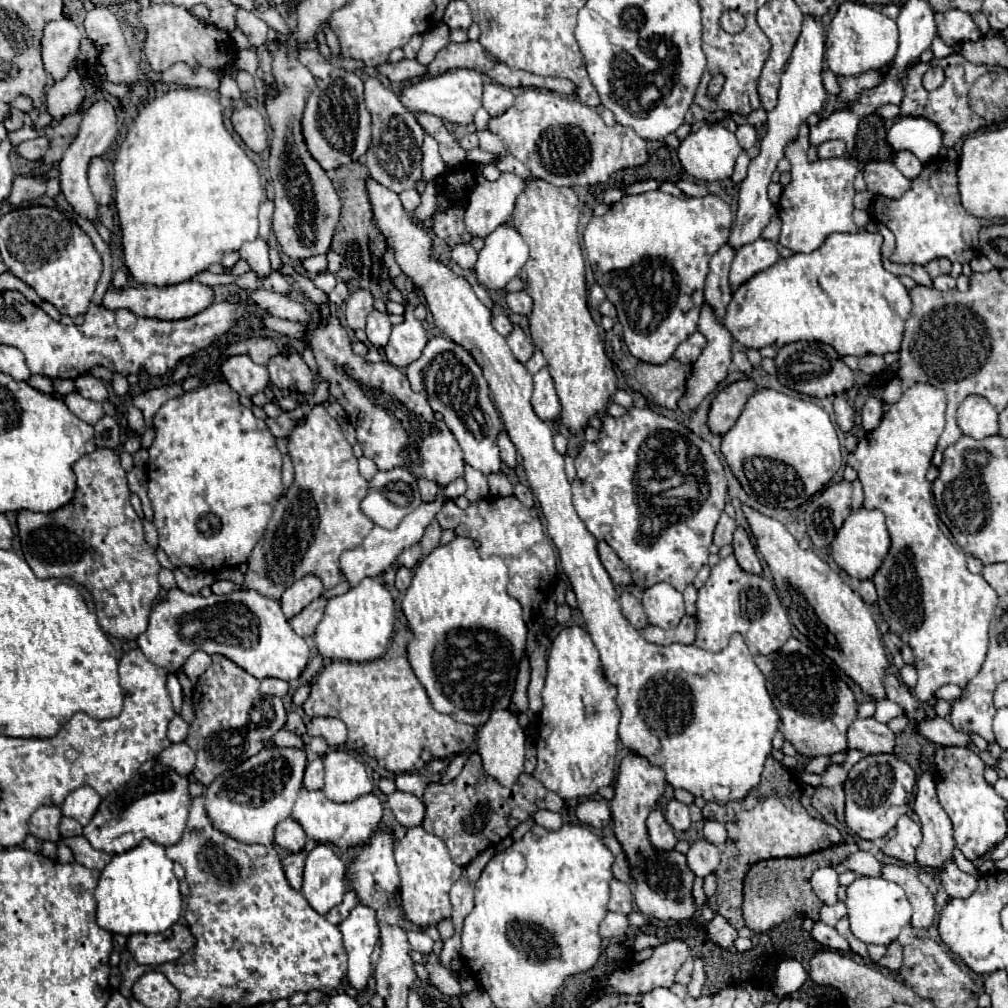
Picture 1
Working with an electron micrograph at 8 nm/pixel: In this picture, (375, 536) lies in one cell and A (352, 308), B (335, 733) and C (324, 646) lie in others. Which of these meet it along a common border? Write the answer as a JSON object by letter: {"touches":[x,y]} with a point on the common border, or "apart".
{"A":"apart","B":"apart","C":{"touches":[363,578]}}

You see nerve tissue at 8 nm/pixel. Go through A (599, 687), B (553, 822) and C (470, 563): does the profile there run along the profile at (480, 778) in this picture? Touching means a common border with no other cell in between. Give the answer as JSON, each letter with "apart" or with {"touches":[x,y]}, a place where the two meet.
{"A":{"touches":[548,788]},"B":{"touches":[547,810]},"C":"apart"}

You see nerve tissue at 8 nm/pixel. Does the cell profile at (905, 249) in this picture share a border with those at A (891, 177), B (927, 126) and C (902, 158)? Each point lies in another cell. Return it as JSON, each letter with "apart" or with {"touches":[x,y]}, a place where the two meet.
{"A":{"touches":[895,198]},"B":{"touches":[931,160]},"C":{"touches":[919,173]}}

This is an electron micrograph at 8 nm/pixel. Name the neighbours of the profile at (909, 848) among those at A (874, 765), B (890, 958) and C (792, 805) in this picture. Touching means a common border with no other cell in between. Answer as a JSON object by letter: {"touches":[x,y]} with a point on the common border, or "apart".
{"A":{"touches":[899,817]},"B":"apart","C":"apart"}

